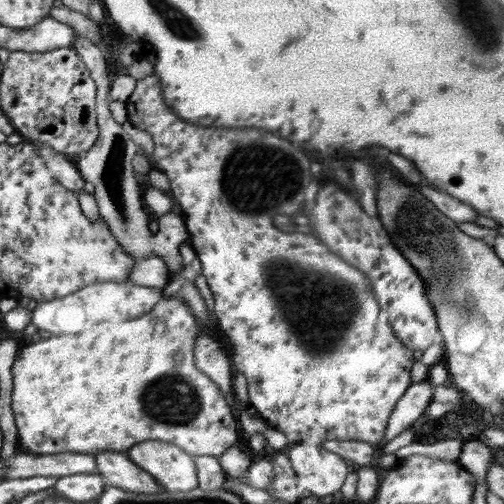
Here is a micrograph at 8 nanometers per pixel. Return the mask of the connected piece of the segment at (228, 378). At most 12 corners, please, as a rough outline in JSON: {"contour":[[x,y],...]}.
{"contour":[[198,336],[196,368],[218,385],[228,404],[234,393],[230,360],[210,336]]}

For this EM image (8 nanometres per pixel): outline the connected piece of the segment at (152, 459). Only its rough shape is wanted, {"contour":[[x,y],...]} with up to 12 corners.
{"contour":[[146,440],[126,455],[166,491],[199,486],[194,459]]}

